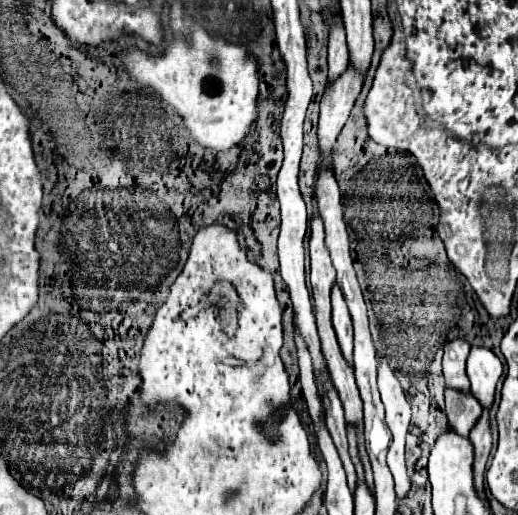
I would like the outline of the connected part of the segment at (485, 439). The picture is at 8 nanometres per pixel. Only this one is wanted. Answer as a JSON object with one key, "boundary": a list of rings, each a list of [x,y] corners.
{"boundary":[[[483,408],[483,414],[479,416],[477,424],[473,426],[469,434],[473,446],[475,446],[475,486],[479,486],[479,494],[485,494],[485,464],[491,452],[491,424],[489,424],[489,408]]]}

